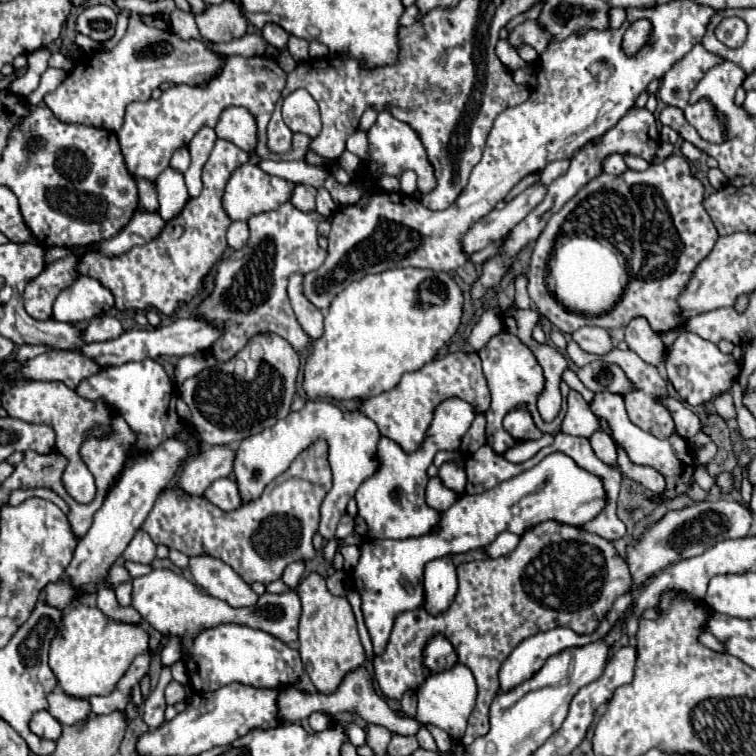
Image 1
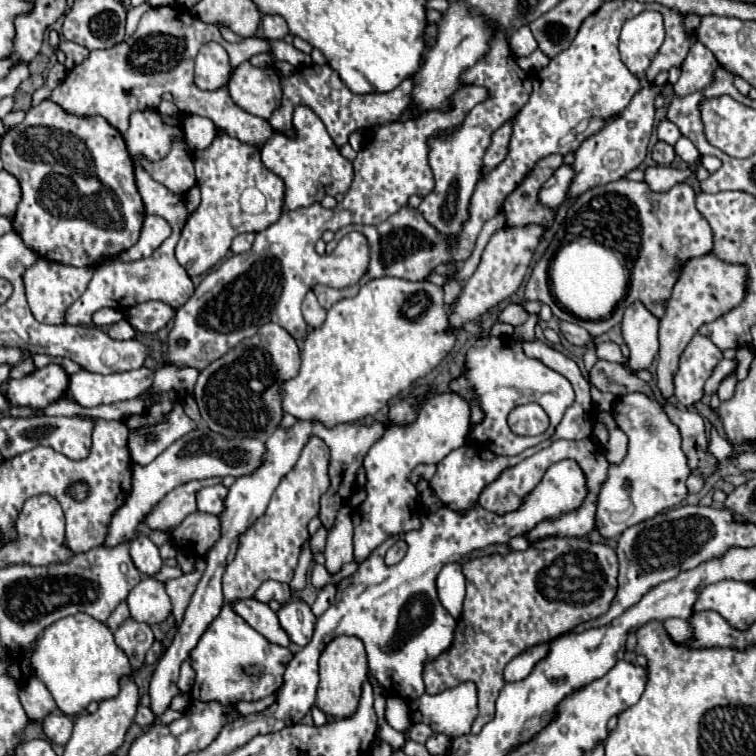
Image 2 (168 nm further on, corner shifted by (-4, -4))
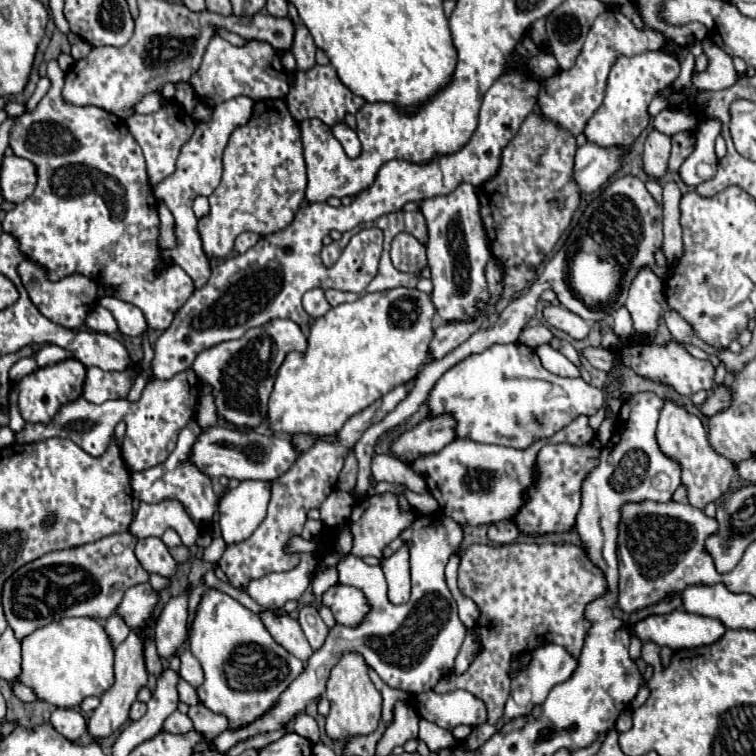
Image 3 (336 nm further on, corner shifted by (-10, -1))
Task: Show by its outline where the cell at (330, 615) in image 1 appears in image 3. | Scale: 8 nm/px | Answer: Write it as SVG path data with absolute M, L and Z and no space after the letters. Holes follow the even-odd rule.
M351 651L339 659L339 663L331 669L325 695L331 703L331 713L327 715L325 725L331 739L347 739L353 735L367 735L375 731L381 717L381 695L369 679L369 667L363 655Z

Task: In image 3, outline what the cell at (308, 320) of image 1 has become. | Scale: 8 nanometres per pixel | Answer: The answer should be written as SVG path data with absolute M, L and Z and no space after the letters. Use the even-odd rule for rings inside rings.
M311 289L311 291L307 291L307 293L303 295L303 307L305 307L305 311L307 311L313 319L323 317L323 315L331 309L331 305L327 303L327 299L325 299L325 295L323 295L323 289Z

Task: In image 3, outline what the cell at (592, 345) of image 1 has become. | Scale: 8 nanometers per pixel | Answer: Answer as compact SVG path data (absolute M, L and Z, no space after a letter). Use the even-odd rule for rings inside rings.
M547 305L543 309L543 315L547 319L547 325L567 333L569 337L573 337L575 341L581 341L589 335L589 325L575 313L571 313L569 309L565 307L553 307L553 305Z

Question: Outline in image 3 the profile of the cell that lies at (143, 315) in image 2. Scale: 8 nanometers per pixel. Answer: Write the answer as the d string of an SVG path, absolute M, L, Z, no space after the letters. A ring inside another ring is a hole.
M57 61L47 63L47 79L51 81L47 95L31 113L17 117L9 137L13 153L17 157L29 159L35 165L37 187L29 199L7 211L3 229L19 241L19 249L29 259L47 269L53 281L71 273L81 273L99 285L119 287L119 291L115 291L117 299L139 307L147 319L149 329L165 331L171 325L175 313L193 295L195 287L181 267L163 267L159 261L157 199L151 193L141 147L131 137L129 153L127 123L117 115L93 105L71 105L63 99L65 71L57 65Z

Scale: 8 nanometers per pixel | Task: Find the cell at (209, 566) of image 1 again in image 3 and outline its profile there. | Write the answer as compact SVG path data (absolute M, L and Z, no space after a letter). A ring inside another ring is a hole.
M269 609L261 611L259 617L261 617L263 625L267 627L267 631L271 633L271 637L279 645L283 645L289 653L299 657L303 663L311 657L313 649L295 619L291 619L289 615L277 615L275 611L269 611Z

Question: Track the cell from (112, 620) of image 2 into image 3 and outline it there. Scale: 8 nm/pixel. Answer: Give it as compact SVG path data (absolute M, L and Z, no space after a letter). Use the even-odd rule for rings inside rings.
M113 613L107 621L105 621L105 631L111 637L113 647L117 647L119 643L123 643L123 639L127 639L127 635L131 633L131 629L127 627L127 623L123 623L123 617L119 613Z

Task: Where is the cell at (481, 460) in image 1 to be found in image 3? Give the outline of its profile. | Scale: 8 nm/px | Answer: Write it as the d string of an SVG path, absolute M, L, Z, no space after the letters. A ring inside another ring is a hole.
M543 445L537 455L537 473L531 487L525 493L523 507L515 513L513 521L521 533L563 533L575 527L575 519L581 503L581 485L583 479L595 469L599 463L599 449L595 445Z

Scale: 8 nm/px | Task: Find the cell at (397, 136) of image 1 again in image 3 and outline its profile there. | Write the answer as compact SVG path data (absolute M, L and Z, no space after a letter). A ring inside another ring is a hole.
M501 75L483 97L477 129L457 153L435 155L435 159L427 163L391 159L379 167L373 185L361 191L349 207L337 209L329 203L307 203L297 211L295 219L285 229L261 237L251 251L225 259L213 267L207 285L189 297L189 301L177 311L171 327L157 339L151 365L153 377L171 379L181 371L191 369L201 351L223 341L239 339L247 329L259 327L271 319L291 319L307 333L309 315L301 305L301 297L309 289L333 287L339 291L361 293L377 275L381 255L365 255L365 263L357 263L357 271L331 271L319 257L321 239L331 233L331 229L357 227L365 219L379 219L387 213L399 211L409 201L421 203L423 199L435 195L447 195L463 181L475 187L479 187L479 183L487 183L487 179L499 171L503 147L511 143L521 123L535 109L539 87L539 81L533 77L525 79L523 75Z

